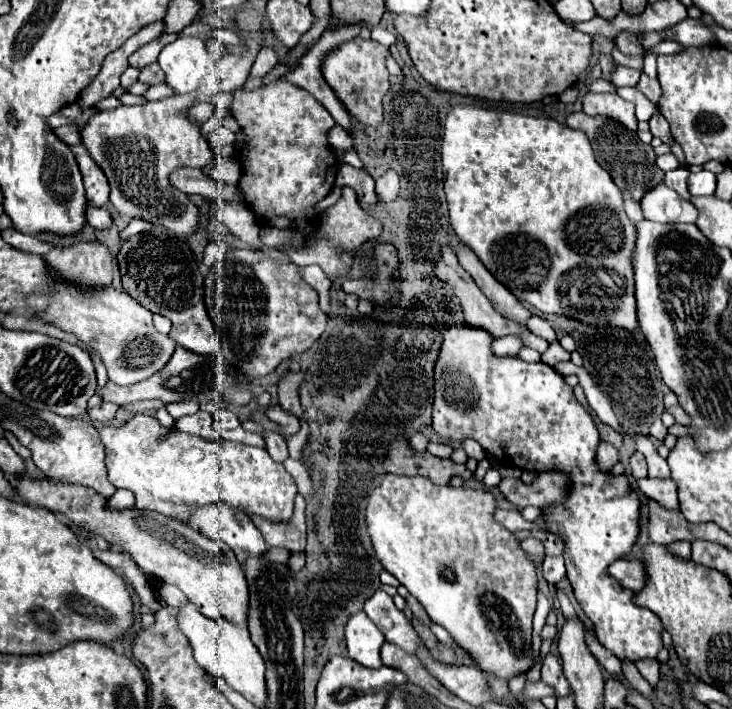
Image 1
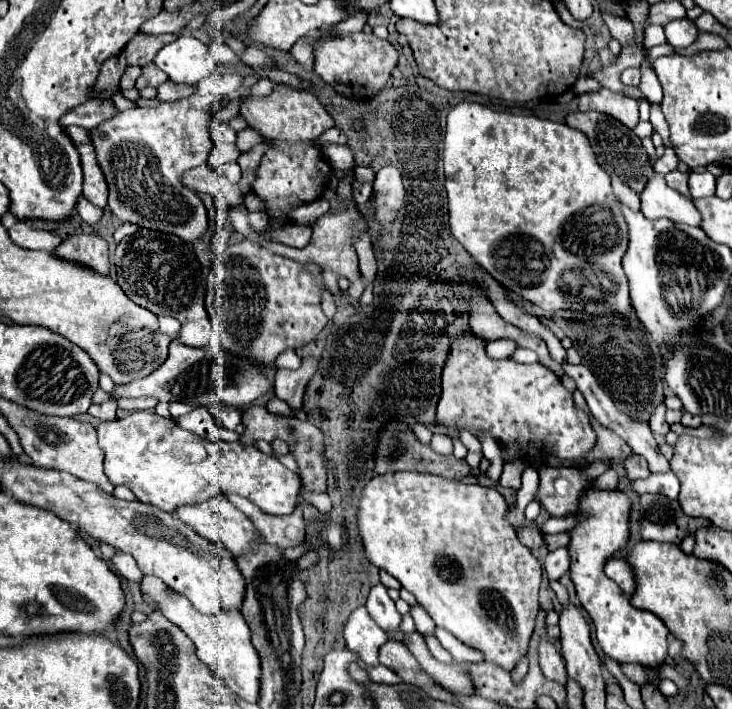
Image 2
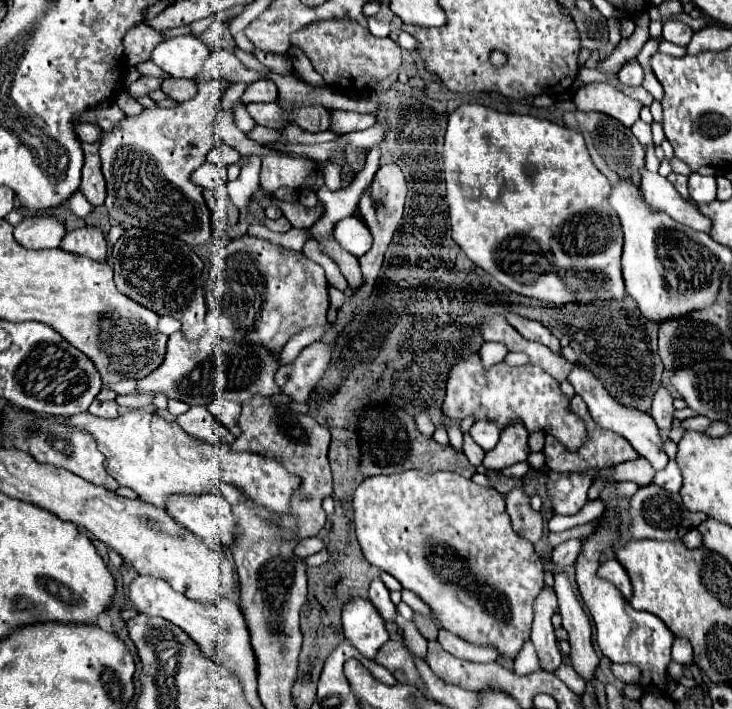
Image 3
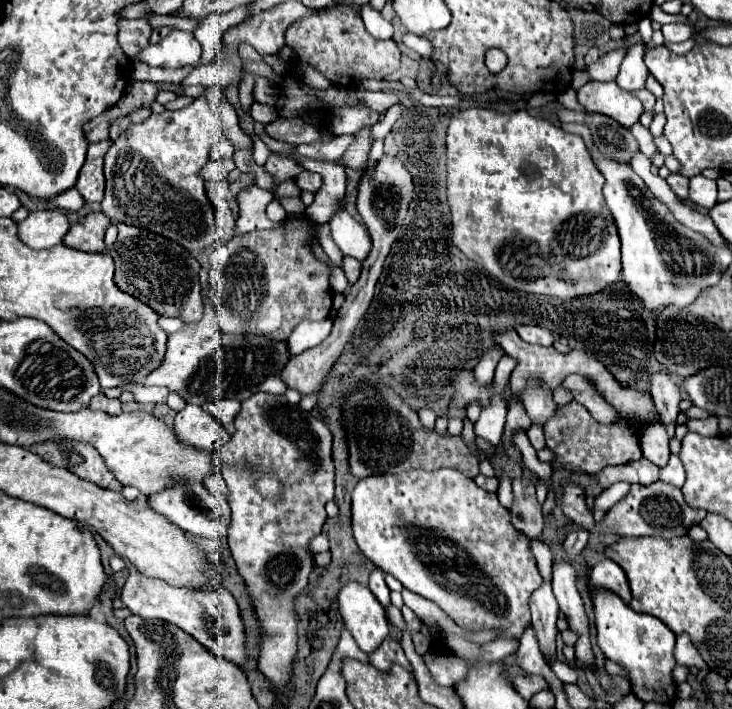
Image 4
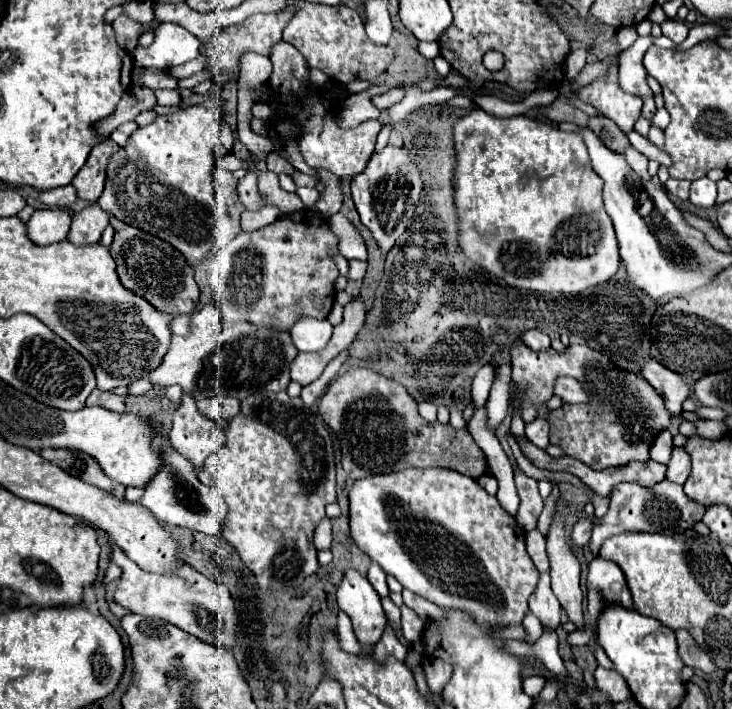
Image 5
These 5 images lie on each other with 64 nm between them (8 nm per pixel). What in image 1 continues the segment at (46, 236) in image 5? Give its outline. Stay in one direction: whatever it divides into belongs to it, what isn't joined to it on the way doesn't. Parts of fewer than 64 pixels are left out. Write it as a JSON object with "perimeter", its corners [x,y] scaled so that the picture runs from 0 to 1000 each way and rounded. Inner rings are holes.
{"perimeter":[[[8,322],[3,324],[3,336],[22,353],[30,353],[30,355],[41,355],[41,358],[52,358],[52,361],[60,361],[71,347],[63,344],[63,341],[55,341],[52,336],[46,333],[33,333],[30,327],[22,327],[19,322]]]}

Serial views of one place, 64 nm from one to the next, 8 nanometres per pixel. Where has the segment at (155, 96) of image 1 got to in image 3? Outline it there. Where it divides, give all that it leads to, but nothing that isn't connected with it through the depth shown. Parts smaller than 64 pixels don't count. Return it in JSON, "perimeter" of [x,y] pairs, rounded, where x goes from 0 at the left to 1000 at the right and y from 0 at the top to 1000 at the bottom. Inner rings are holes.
{"perimeter":[[[227,110],[221,116],[221,130],[240,141],[240,144],[251,144],[262,135],[268,135],[268,116],[265,113],[240,113],[240,110]]]}

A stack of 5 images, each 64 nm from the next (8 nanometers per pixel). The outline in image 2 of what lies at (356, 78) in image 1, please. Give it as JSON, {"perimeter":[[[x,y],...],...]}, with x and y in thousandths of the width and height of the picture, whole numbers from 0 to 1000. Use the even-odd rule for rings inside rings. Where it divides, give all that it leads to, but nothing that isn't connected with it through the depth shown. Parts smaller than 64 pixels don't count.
{"perimeter":[[[489,45],[481,51],[437,54],[429,62],[429,99],[432,104],[451,118],[462,133],[484,144],[505,144],[527,121],[536,96],[544,90],[541,68],[511,48]]]}

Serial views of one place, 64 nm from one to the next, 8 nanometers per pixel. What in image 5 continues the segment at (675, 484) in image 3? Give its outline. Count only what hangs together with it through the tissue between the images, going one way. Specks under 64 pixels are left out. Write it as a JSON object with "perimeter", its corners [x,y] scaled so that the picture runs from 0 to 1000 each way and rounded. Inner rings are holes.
{"perimeter":[[[921,632],[918,646],[913,652],[913,663],[910,663],[910,677],[923,680],[923,683],[934,683],[943,666],[943,649],[940,640],[934,638],[934,632]]]}

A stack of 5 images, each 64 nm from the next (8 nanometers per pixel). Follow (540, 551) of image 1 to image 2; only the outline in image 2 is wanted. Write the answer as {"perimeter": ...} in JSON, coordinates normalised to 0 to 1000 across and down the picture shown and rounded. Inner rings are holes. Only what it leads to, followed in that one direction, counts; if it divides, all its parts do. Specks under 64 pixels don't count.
{"perimeter":[[[710,745],[708,759],[724,776],[732,776],[732,773],[740,770],[740,756],[738,756],[738,750],[732,745]]]}

